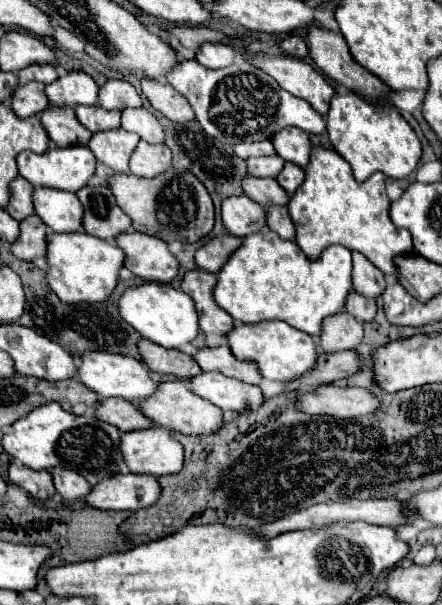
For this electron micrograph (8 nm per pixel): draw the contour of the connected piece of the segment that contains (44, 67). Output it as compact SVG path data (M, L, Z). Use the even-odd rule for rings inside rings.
M37 64L37 66L27 66L23 70L17 72L19 84L27 84L27 82L43 82L43 84L51 84L59 78L57 70L49 64Z

